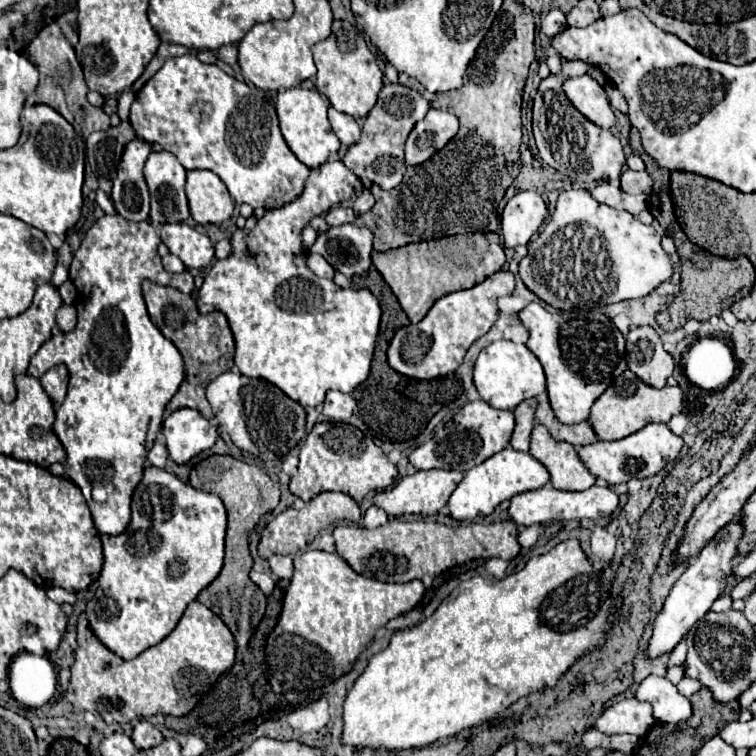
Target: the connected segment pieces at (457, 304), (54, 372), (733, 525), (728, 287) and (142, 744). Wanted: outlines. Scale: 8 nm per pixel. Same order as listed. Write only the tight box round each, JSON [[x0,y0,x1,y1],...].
[[388,270,514,380],[40,364,68,406],[646,520,742,658],[656,224,754,332],[132,720,164,750]]

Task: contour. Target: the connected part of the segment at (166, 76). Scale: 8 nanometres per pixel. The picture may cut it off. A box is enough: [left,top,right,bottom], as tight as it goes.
[130,54,310,208]

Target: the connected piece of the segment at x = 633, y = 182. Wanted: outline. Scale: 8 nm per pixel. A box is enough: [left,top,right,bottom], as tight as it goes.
[622,168,652,194]

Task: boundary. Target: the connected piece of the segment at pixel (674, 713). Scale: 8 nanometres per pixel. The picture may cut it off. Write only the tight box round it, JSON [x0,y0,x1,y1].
[636,678,692,724]

